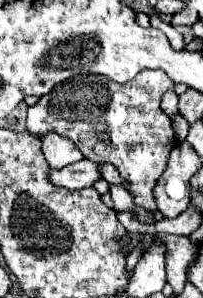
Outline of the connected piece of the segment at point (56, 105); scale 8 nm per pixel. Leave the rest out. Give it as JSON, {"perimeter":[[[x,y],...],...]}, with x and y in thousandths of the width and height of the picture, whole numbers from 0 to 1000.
{"perimeter":[[[793,235],[685,242],[685,255],[665,255],[645,275],[616,275],[616,282],[576,282],[488,248],[360,255],[281,282],[241,315],[202,322],[202,336],[143,362],[133,436],[172,456],[222,450],[232,436],[291,443],[300,456],[340,463],[429,537],[468,537],[478,550],[498,544],[557,550],[606,591],[616,638],[655,658],[655,678],[759,715],[773,708],[773,691],[754,658],[754,624],[803,584],[833,510],[872,477],[862,443],[842,430],[842,396],[783,362],[793,322],[833,302],[852,302],[852,275],[823,268],[823,248],[803,248]]]}

